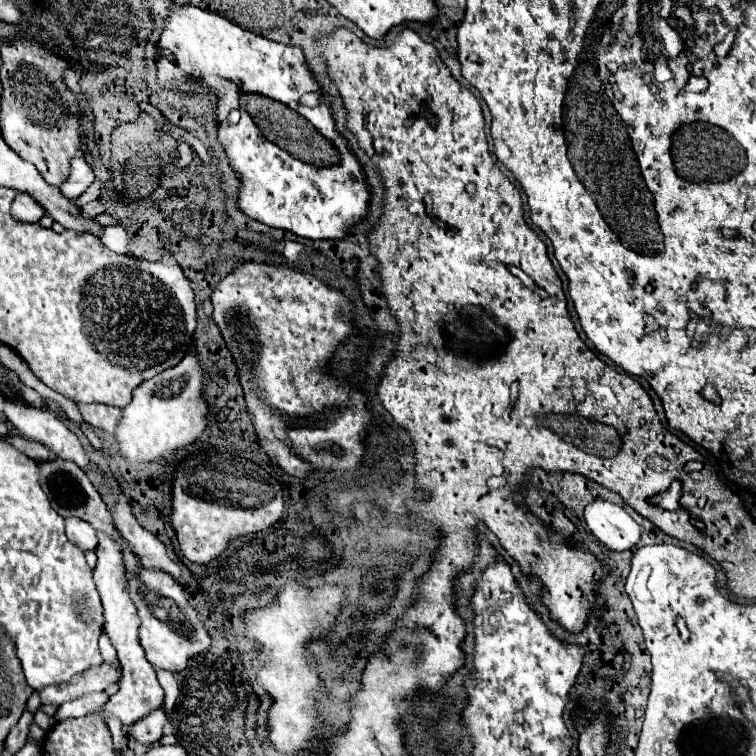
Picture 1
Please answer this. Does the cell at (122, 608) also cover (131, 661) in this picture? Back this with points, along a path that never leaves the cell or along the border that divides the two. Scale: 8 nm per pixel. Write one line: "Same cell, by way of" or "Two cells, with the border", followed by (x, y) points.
Same cell, by way of (129, 633)

